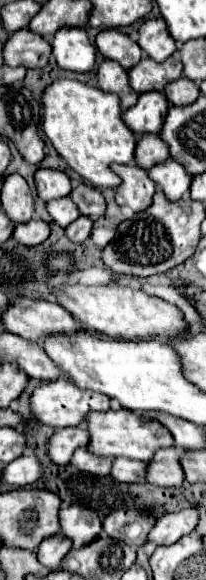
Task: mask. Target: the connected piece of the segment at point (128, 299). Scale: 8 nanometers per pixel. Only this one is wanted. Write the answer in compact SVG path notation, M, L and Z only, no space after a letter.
M118 281L108 285L58 285L54 289L56 303L62 305L86 331L104 333L108 337L116 339L144 339L152 335L164 335L164 337L178 337L188 331L188 323L184 321L182 311L154 295L148 295L142 289L134 289L130 285L122 285Z

